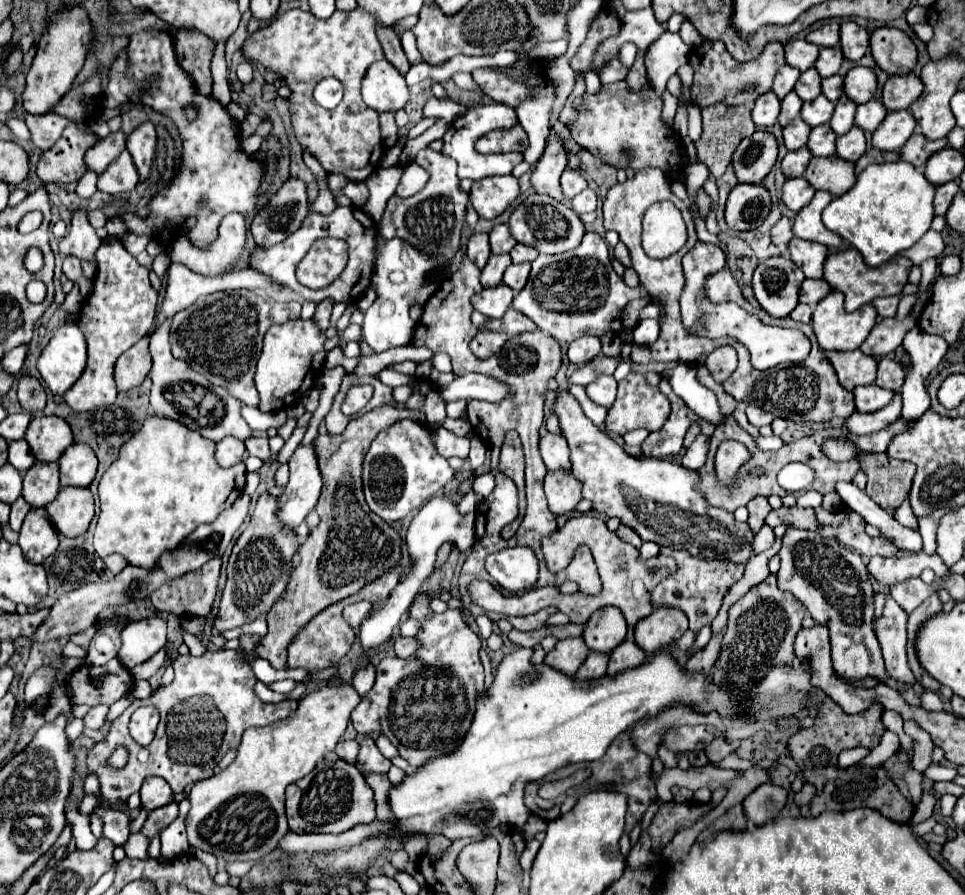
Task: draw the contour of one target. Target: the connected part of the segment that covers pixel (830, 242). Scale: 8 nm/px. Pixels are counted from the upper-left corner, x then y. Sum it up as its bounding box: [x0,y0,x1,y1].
[792,191,842,247]

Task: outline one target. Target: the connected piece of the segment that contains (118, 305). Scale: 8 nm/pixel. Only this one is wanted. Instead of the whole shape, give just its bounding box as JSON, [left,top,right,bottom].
[64,237,158,411]

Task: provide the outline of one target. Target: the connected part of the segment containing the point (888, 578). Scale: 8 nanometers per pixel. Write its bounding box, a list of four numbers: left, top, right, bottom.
[868,551,948,585]

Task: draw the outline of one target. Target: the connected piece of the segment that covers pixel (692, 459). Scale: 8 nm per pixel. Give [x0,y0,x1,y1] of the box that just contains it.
[682,435,708,469]

